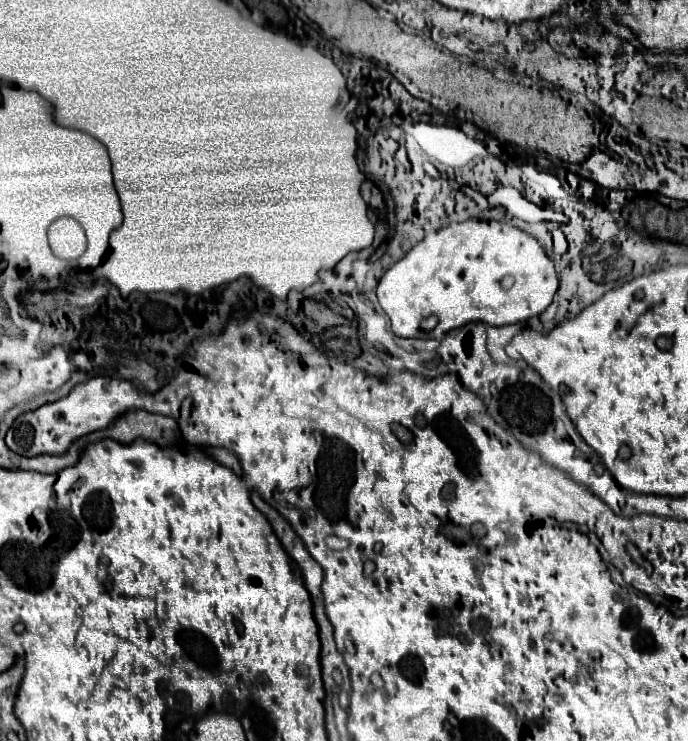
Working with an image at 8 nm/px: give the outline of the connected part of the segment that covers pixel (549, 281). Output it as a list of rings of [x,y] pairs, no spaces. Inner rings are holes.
[[[466,220],[452,222],[446,228],[428,234],[418,242],[400,262],[396,262],[378,284],[378,300],[392,322],[392,332],[400,338],[414,338],[420,320],[436,314],[438,326],[434,338],[440,338],[452,328],[460,328],[468,322],[484,322],[492,326],[526,322],[532,316],[542,314],[554,300],[558,290],[558,276],[552,260],[536,238],[522,232],[516,226],[494,220]]]

